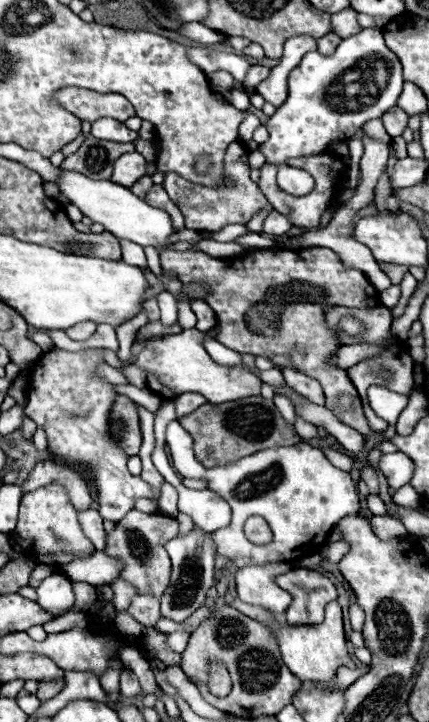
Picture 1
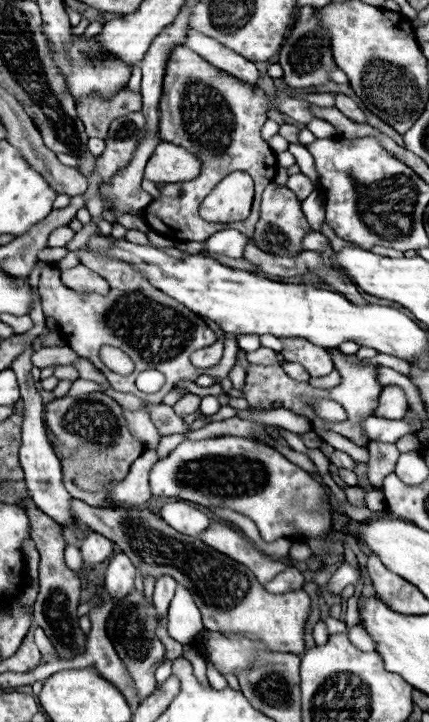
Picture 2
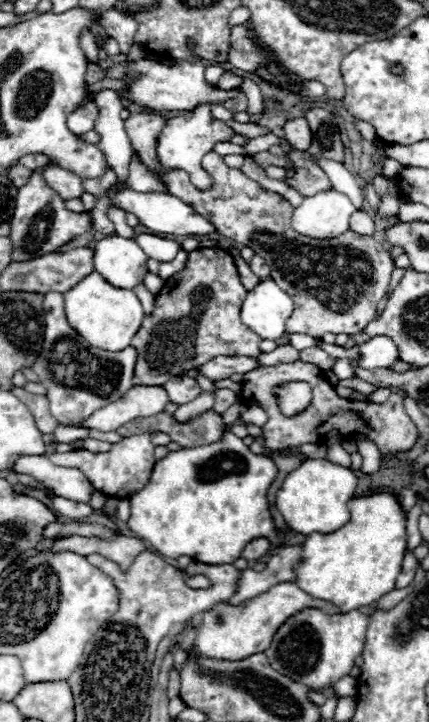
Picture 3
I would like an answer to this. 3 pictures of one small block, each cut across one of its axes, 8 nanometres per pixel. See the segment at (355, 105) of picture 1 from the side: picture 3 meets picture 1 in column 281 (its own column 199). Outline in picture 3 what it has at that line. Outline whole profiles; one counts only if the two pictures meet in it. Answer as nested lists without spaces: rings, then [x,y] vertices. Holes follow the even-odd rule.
[[[196,106],[194,110],[190,110],[186,116],[176,116],[166,120],[162,132],[158,134],[158,142],[156,142],[156,158],[162,170],[170,170],[170,168],[182,168],[188,174],[196,176],[198,174],[198,166],[204,154],[208,154],[214,146],[214,142],[226,142],[230,136],[234,136],[232,128],[224,128],[226,124],[222,120],[214,120],[210,114],[210,106]],[[182,156],[182,158],[180,158]],[[184,156],[188,156],[184,160]]]

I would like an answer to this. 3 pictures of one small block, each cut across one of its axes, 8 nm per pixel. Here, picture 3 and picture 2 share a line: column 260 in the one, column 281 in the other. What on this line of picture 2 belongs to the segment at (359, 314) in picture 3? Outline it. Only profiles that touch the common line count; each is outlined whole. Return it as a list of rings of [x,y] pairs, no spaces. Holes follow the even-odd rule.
[[[272,182],[262,194],[262,204],[260,204],[260,220],[256,224],[252,242],[270,254],[276,256],[298,256],[302,252],[302,240],[312,232],[304,212],[302,212],[302,202],[298,196],[288,190],[286,186],[278,186]]]

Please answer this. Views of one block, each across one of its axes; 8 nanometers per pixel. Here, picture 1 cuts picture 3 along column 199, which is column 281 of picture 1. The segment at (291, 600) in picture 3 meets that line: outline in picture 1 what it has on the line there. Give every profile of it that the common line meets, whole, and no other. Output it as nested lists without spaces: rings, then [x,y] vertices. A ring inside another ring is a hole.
[[[336,600],[326,606],[326,618],[320,626],[282,626],[272,634],[280,646],[284,664],[302,682],[306,680],[326,682],[326,680],[332,680],[338,666],[352,666],[352,658],[348,656],[348,646],[344,638],[342,608]]]

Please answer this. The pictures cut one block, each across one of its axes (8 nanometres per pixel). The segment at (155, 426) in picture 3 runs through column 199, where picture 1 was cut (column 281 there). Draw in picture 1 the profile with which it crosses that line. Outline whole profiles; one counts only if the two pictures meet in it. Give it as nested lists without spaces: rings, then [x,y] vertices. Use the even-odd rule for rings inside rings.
[[[262,396],[242,398],[240,402],[224,402],[220,406],[204,404],[192,414],[180,418],[180,424],[194,438],[194,454],[196,454],[196,460],[204,468],[234,464],[240,458],[250,456],[258,450],[276,448],[276,446],[292,446],[292,444],[302,442],[294,426],[284,422],[274,402]]]

